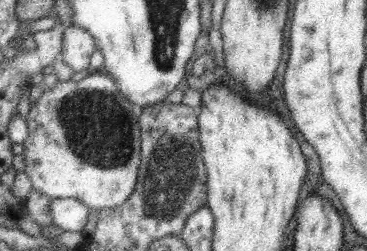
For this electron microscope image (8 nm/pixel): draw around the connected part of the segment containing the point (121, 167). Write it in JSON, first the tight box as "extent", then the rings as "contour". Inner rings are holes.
{"extent":[18,70,141,209],"contour":[[[102,70],[93,71],[80,81],[57,81],[51,87],[43,86],[40,97],[29,107],[25,117],[27,137],[21,142],[23,154],[18,158],[24,163],[23,172],[30,180],[31,189],[50,199],[77,199],[89,209],[122,205],[137,182],[141,154],[137,117],[141,108],[124,97],[116,81]]]}

